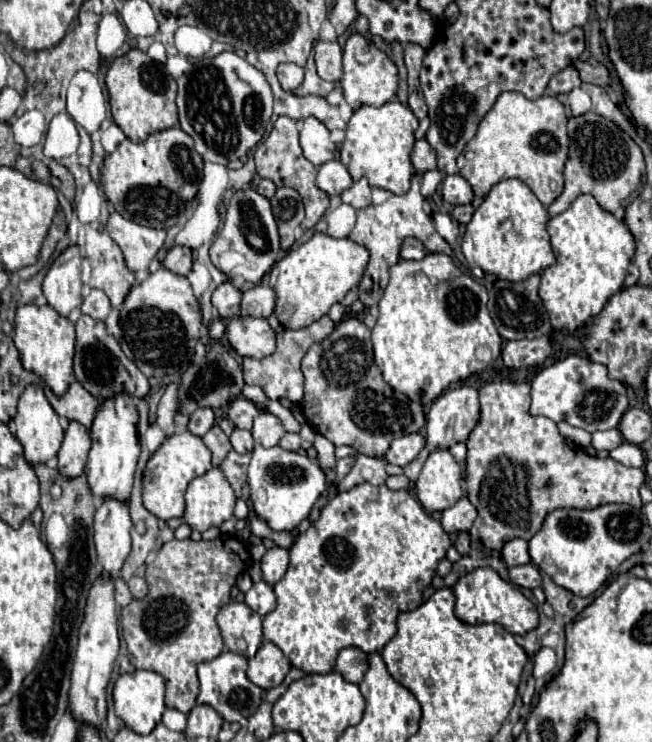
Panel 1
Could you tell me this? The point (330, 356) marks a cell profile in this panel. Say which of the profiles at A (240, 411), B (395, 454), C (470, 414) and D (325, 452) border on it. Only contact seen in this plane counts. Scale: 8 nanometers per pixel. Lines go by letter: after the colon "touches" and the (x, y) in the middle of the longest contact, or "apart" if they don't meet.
A: apart
B: touches (396, 438)
C: touches (425, 418)
D: touches (325, 437)

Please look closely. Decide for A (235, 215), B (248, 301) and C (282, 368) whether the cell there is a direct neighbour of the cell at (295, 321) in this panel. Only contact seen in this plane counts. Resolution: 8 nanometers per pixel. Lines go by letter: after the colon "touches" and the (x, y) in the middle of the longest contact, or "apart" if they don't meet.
A: touches (273, 263)
B: touches (274, 293)
C: touches (306, 326)

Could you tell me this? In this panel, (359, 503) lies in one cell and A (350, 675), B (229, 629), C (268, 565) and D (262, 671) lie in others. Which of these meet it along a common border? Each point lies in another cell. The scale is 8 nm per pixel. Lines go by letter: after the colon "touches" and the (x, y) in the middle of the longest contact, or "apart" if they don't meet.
A: touches (344, 648)
B: touches (262, 629)
C: touches (285, 571)
D: touches (280, 649)

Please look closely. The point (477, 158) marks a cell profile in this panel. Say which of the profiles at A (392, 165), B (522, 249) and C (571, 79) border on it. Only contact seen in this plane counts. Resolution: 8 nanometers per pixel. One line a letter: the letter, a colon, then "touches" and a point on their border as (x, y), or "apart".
A: apart
B: touches (525, 184)
C: touches (552, 94)

